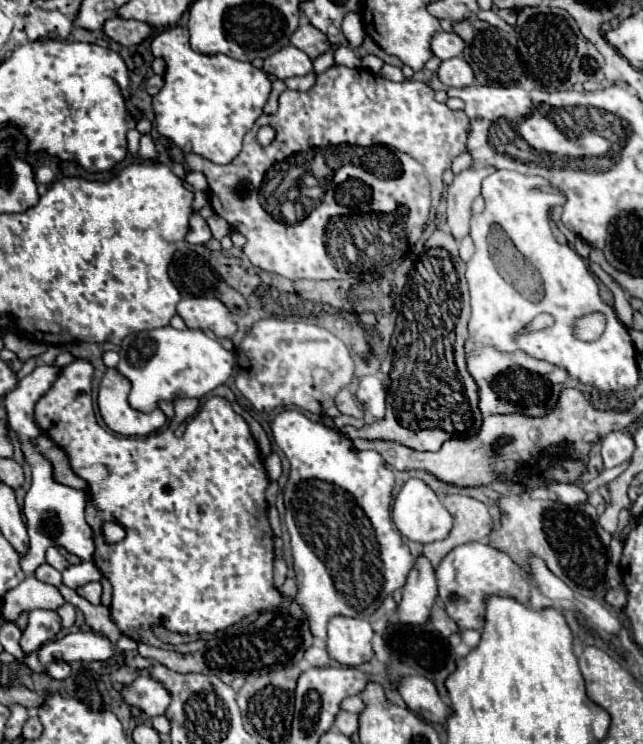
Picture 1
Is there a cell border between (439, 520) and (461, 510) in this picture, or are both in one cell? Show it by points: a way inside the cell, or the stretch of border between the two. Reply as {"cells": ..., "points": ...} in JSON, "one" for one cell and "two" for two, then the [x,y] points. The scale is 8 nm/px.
{"cells":"two","points":[[421,547],[432,542],[442,541],[448,537],[452,529],[453,516],[445,507]]}

